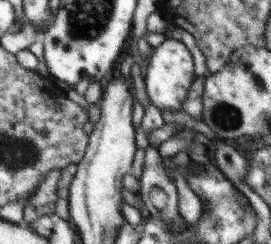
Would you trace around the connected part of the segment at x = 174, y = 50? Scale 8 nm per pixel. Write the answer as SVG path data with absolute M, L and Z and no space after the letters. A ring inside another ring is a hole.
M167 38L160 46L154 48L148 68L146 68L144 82L151 104L162 112L179 112L188 98L188 92L195 77L192 54L186 45L179 40Z

